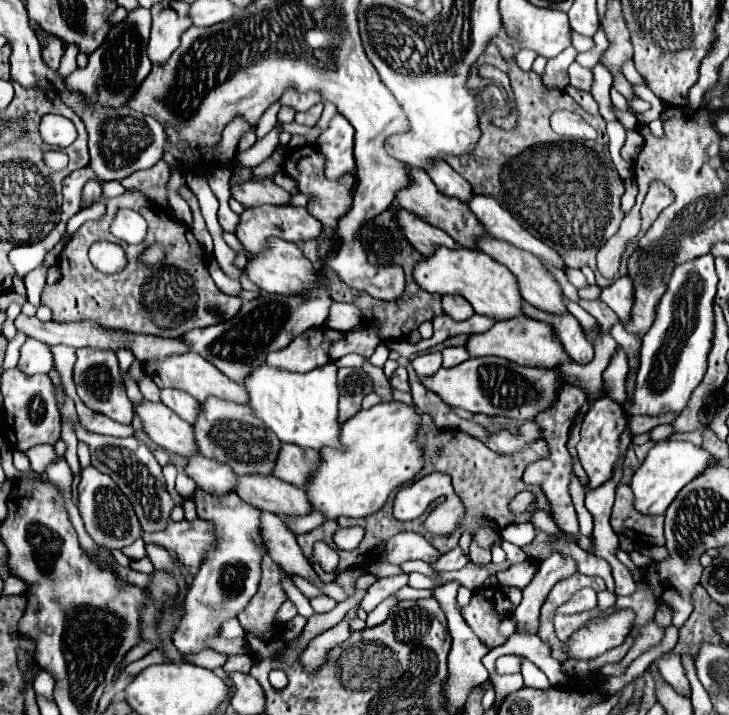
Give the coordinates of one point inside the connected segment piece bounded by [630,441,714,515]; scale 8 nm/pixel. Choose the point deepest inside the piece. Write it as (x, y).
(670, 465)

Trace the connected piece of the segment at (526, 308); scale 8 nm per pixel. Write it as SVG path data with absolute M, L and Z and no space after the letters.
M526 301L522 303L522 311L532 317L532 319L538 319L538 321L544 321L548 323L554 333L560 337L560 343L564 347L564 351L568 353L568 357L576 363L590 363L592 357L594 357L594 349L592 345L586 341L584 337L584 331L578 323L578 319L570 313L564 313L564 315L550 315L550 313L544 313L540 309L536 309L534 305L528 305Z

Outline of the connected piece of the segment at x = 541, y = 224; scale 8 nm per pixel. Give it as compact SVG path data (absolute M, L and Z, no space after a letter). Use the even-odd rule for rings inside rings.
M490 43L490 45L488 45L488 47L486 47L486 51L484 51L484 53L482 53L482 57L480 57L480 59L478 59L478 61L476 61L476 63L474 63L474 65L472 65L472 69L470 69L470 77L468 77L468 81L466 81L466 87L468 87L468 89L470 89L470 87L474 87L474 77L476 77L476 71L478 71L478 67L480 67L480 65L486 65L486 63L490 63L490 65L494 65L494 67L498 67L498 69L502 69L502 71L504 71L504 73L506 73L506 75L508 75L508 77L510 77L510 85L512 85L512 93L514 93L514 103L516 103L516 111L518 111L518 121L516 121L516 127L514 127L514 129L500 129L500 127L494 127L494 125L492 125L492 123L490 123L490 119L480 119L480 131L482 131L482 135L480 135L480 139L478 139L478 143L476 143L476 147L474 147L474 149L472 149L472 151L470 151L470 153L468 153L468 155L460 155L460 157L456 157L456 155L448 155L448 157L446 157L446 163L448 163L448 165L450 165L450 167L452 167L452 169L456 169L456 171L458 171L458 173L460 173L460 175L462 175L462 177L464 177L464 179L466 179L466 181L468 181L468 183L470 183L470 185L472 185L472 191L474 191L474 193L482 193L482 195L490 195L490 197L494 197L494 199L498 199L498 201L500 201L500 205L502 205L502 207L504 207L504 209L506 209L506 211L510 211L510 213L512 213L512 217L514 217L514 219L516 219L516 221L520 221L520 223L522 223L522 227L524 227L524 229L526 229L526 231L528 231L528 233L532 233L532 235L534 235L534 237L536 237L536 239L540 239L540 241L542 241L542 243L546 243L546 245L548 245L548 247L552 247L552 249L554 249L554 251L556 251L556 253L558 253L558 255L560 255L560 257L562 257L562 259L564 259L564 263L566 263L566 267L574 267L574 269L580 269L580 267L584 267L584 265L588 265L588 267L590 267L590 269L592 269L592 271L594 271L594 273L596 273L596 275L598 275L598 285L600 285L600 287L604 287L604 285L606 285L606 279L602 279L602 275L600 275L600 273L598 273L598 269L596 269L596 253L598 253L598 249L600 249L600 247L602 247L602 245L604 245L604 243L606 243L606 241L608 241L608 239L610 239L610 237L612 237L612 235L616 235L616 231L618 231L618 227L620 227L620 221L622 221L622 217L624 217L624 215L622 215L622 211L620 211L620 197L622 197L622 193L624 193L624 183L622 183L622 179L620 179L620 177L618 177L618 173L616 173L616 169L614 169L614 165L612 165L612 159L610 159L610 153L608 153L608 135L606 135L606 123L604 123L604 119L602 119L602 117L600 117L600 115L596 115L596 117L594 117L594 115L590 115L590 113L586 113L586 111L582 111L582 107L580 107L580 105L576 105L576 103L574 103L574 99L572 99L572 97L570 97L570 95L566 95L566 93L562 93L562 91L546 91L546 89L544 89L544 85L542 85L542 81L540 81L540 75L538 75L538 73L534 73L534 71L522 71L522 69L520 69L520 67L518 67L518 65L516 65L516 61L512 61L512 63L506 63L506 61L504 61L504 59L502 59L502 55L500 55L500 51L498 51L498 49L496 49L496 45L494 45L494 43ZM556 109L572 109L572 111L578 111L578 109L580 109L580 111L582 111L582 115L584 115L584 119L586 119L586 121L600 121L600 133L598 133L598 137L596 137L596 139L594 139L594 141L570 141L570 139L564 139L564 137L560 137L560 135L556 135L556 133L554 133L554 131L552 131L552 129L550 129L550 125L548 125L548 115L550 115L550 113L552 113L552 111L556 111Z

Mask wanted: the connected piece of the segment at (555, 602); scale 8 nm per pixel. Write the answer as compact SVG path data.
M574 573L572 577L568 579L562 579L558 581L550 595L546 597L544 605L542 605L542 613L540 613L540 625L542 625L542 639L552 647L552 655L558 659L558 661L566 661L568 659L568 653L564 651L564 645L554 637L554 625L552 625L552 619L554 619L554 611L564 605L566 601L572 599L572 595L578 591L578 589L584 589L584 587L592 587L594 591L604 591L604 581L600 577L586 577L582 573Z

